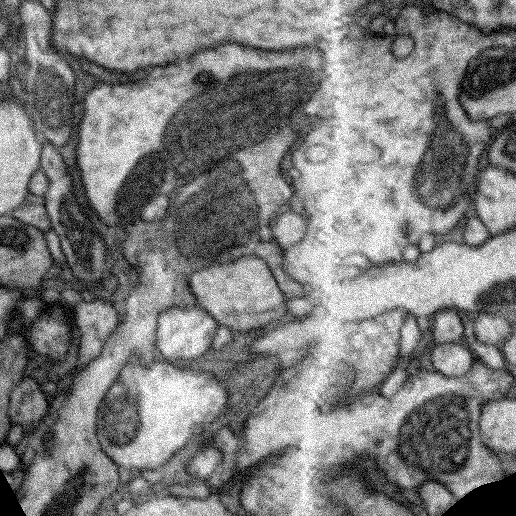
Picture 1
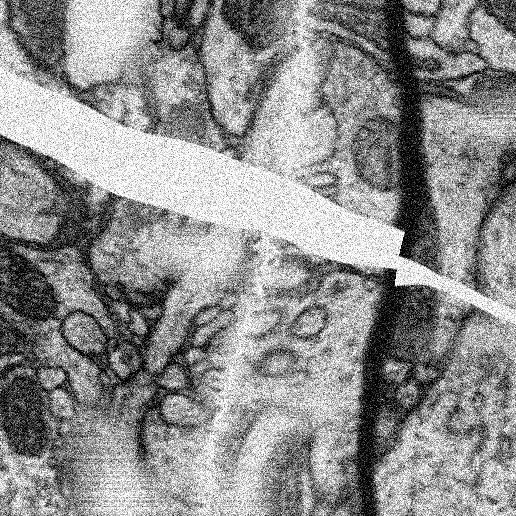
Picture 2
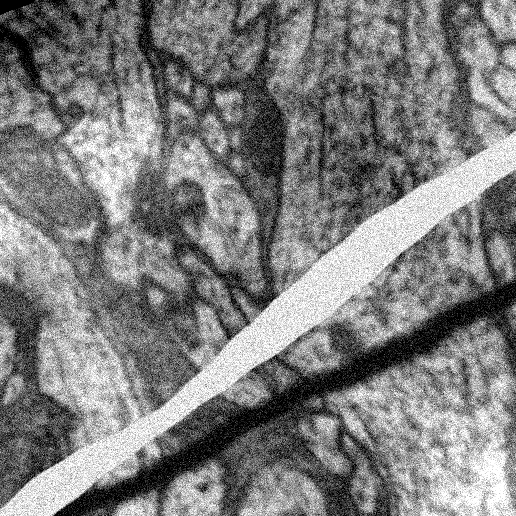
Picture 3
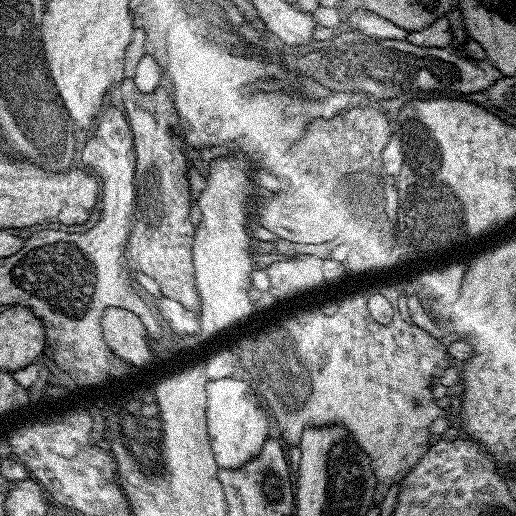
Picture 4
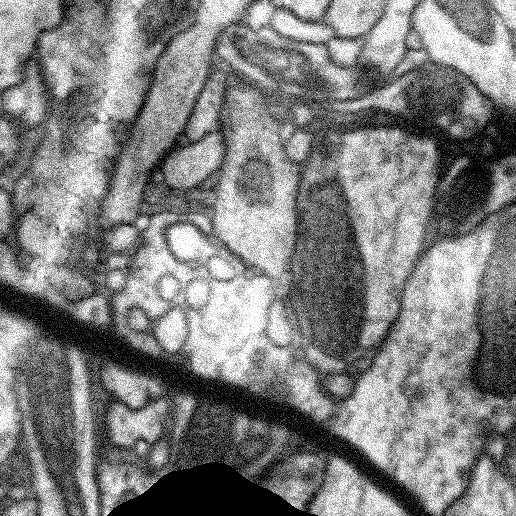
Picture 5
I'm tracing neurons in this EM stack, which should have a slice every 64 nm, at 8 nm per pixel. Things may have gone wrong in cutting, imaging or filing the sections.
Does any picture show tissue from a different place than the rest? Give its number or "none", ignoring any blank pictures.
3

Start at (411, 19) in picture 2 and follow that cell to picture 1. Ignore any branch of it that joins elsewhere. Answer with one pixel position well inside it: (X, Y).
(37, 215)

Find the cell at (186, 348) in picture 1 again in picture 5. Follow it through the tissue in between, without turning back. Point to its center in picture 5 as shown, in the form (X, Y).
(206, 117)

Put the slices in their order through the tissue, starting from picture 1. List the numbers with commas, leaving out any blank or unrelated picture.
1, 4, 2, 5

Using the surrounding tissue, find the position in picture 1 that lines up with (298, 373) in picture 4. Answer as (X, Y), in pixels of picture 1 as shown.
(440, 151)

